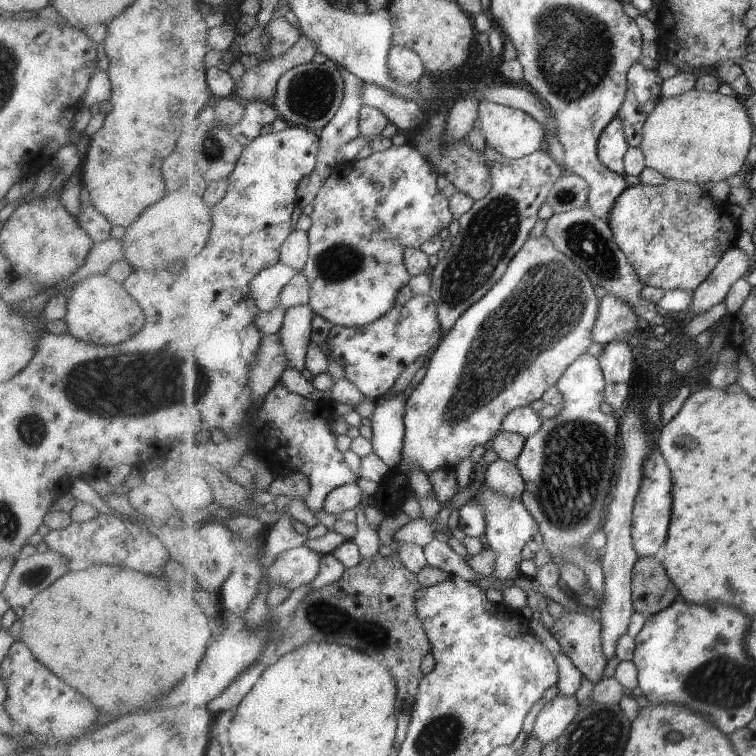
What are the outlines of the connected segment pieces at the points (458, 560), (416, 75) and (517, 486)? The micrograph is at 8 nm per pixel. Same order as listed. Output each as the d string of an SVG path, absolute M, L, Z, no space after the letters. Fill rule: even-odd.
M436 536L424 547L424 551L429 565L445 570L453 577L461 576L463 580L469 580L469 582L477 582L485 577L479 576L468 561L465 561L463 556L457 554L447 544L447 541L445 542Z
M395 45L391 46L389 54L389 68L391 76L411 84L419 82L425 74L426 66L424 60L408 46Z
M497 458L487 468L485 483L493 488L493 492L501 492L509 498L523 496L525 479L515 461Z

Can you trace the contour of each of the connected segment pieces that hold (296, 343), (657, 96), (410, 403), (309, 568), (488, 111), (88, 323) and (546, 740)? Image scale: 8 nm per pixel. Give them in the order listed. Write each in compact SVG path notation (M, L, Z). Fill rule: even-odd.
M308 303L287 310L283 328L278 332L287 352L289 367L300 372L306 369L307 354L313 334L314 308Z
M635 62L628 72L628 82L628 95L618 116L625 124L629 146L640 147L645 124L662 99L661 86L664 79L655 68L645 68L641 62Z
M544 234L538 237L529 238L525 242L525 246L519 250L515 258L511 260L507 272L501 277L501 280L487 292L487 294L475 302L471 308L465 310L465 314L457 320L457 324L453 326L453 330L449 334L444 334L444 340L431 354L428 362L427 372L416 387L411 392L407 399L406 415L404 418L407 432L405 434L405 446L403 446L403 458L399 462L399 466L395 466L395 472L409 476L409 468L415 466L425 472L425 474L433 474L439 468L455 469L467 456L472 456L473 449L479 445L488 446L494 438L502 431L503 420L509 412L513 412L515 408L523 408L523 406L531 406L531 402L543 399L544 395L548 395L549 388L556 386L561 376L564 375L567 367L571 366L573 362L583 356L589 350L589 346L593 344L593 328L597 324L599 318L599 308L603 298L599 298L595 294L595 285L591 282L587 273L575 264L569 256L565 256L563 252L559 252L555 248L555 244L547 238Z
M309 546L295 547L283 552L266 573L269 584L281 584L290 591L313 582L321 570L323 556Z
M483 100L479 106L479 118L475 122L475 128L479 128L484 137L487 151L494 149L509 159L520 159L533 154L543 146L543 140L547 140L548 131L531 114L511 106Z
M91 275L71 285L64 316L68 333L94 345L116 345L141 331L145 314L123 286L105 275Z
M550 694L536 718L533 735L544 747L555 742L576 719L580 708L575 695Z

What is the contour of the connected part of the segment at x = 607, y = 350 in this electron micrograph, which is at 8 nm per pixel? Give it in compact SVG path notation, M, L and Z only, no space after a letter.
M611 340L609 344L602 345L598 359L606 384L628 383L635 370L633 347L628 344L628 340Z

